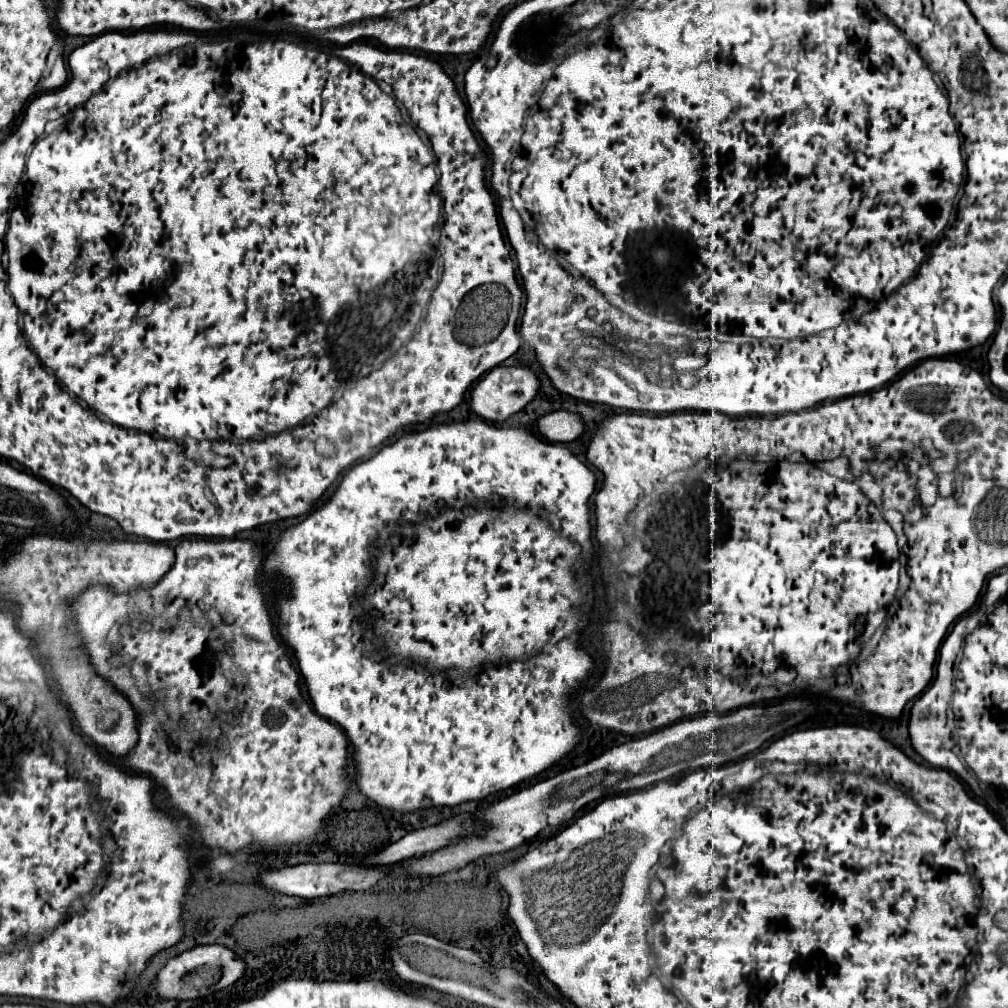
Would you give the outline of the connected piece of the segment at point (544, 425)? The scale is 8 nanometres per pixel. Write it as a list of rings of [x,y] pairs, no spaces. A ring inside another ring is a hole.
[[[549,412],[535,422],[537,434],[547,442],[571,442],[583,432],[583,422],[571,412]]]

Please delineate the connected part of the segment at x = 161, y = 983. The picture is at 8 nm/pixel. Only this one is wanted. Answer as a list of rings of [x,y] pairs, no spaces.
[[[219,944],[195,946],[187,952],[169,958],[169,962],[157,972],[153,990],[163,1000],[193,1000],[231,986],[243,974],[243,970],[245,970],[243,960],[237,958],[229,948]]]

